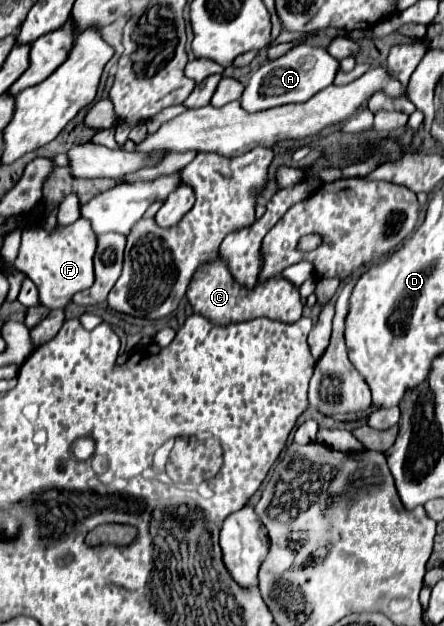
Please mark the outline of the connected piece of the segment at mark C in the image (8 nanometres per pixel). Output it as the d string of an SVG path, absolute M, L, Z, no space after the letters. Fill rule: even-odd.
M220 256L214 262L202 264L200 270L196 270L196 276L192 276L192 284L188 286L186 298L190 300L196 314L206 316L214 324L228 324L228 322L246 322L254 320L258 316L266 316L270 320L294 324L302 316L302 302L298 288L288 282L282 276L272 276L272 280L256 282L252 290L244 290L232 280L232 274L228 272L228 264L220 260Z

